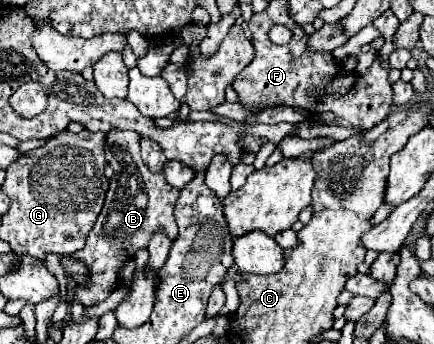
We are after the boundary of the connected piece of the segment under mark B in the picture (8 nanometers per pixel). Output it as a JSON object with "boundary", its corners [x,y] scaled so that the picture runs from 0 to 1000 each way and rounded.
{"boundary":[[[258,375],[244,387],[249,427],[244,427],[244,462],[253,485],[263,491],[263,515],[253,520],[240,613],[230,613],[203,701],[189,730],[175,730],[166,747],[194,759],[207,782],[207,811],[189,834],[180,828],[171,846],[171,863],[152,858],[152,875],[166,869],[184,875],[189,887],[212,887],[240,875],[276,823],[276,788],[281,776],[313,753],[313,735],[341,718],[341,701],[359,672],[392,683],[392,695],[406,695],[410,654],[401,637],[401,590],[410,578],[406,544],[387,538],[378,520],[378,503],[346,503],[341,485],[323,462],[323,422],[318,422],[318,387],[309,381],[281,381]]]}

